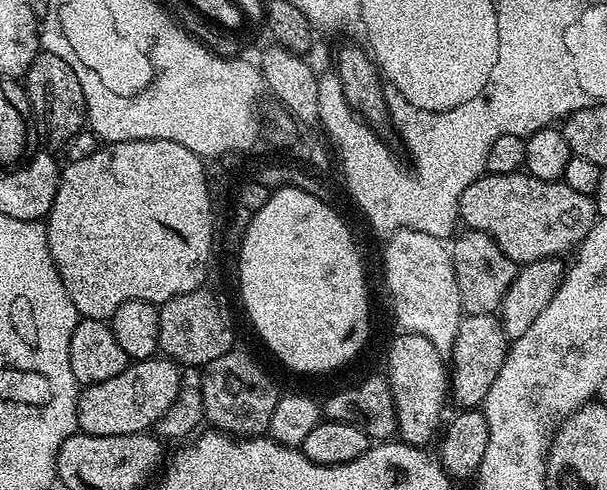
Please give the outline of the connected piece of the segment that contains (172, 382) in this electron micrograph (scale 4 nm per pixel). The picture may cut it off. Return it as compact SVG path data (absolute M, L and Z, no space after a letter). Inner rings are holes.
M168 358L134 360L126 364L122 372L115 374L115 378L107 378L103 382L84 385L77 393L78 429L96 436L149 432L161 421L163 414L167 414L167 409L171 406L171 402L175 402L175 398L181 389L182 375L182 369L175 360Z

